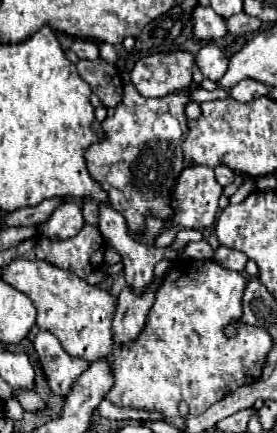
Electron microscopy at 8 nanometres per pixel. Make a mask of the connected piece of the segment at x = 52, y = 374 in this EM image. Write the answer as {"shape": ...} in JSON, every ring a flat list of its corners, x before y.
{"shape":[[37,332,33,346,35,346,35,352,41,360,41,368,47,376,51,390,55,394,67,396,71,390,71,384,79,378,79,374,83,370,89,368,89,364,85,360,71,358,63,350,61,342,49,332]]}

